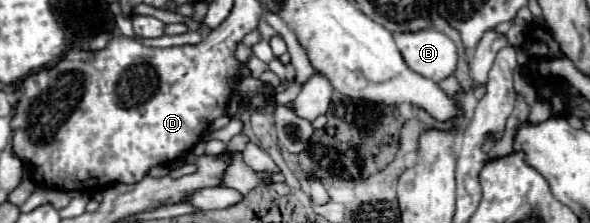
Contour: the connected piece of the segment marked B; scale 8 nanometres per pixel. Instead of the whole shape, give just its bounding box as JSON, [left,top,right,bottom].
[395,30,457,82]

